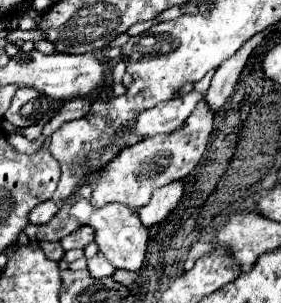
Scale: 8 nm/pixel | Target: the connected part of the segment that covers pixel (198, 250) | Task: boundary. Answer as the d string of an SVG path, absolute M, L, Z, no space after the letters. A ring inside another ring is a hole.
M197 241L197 243L193 243L191 249L189 249L189 257L187 257L187 261L185 261L185 269L191 269L193 263L195 263L199 257L211 253L211 249L213 249L213 245L211 245L209 241Z

